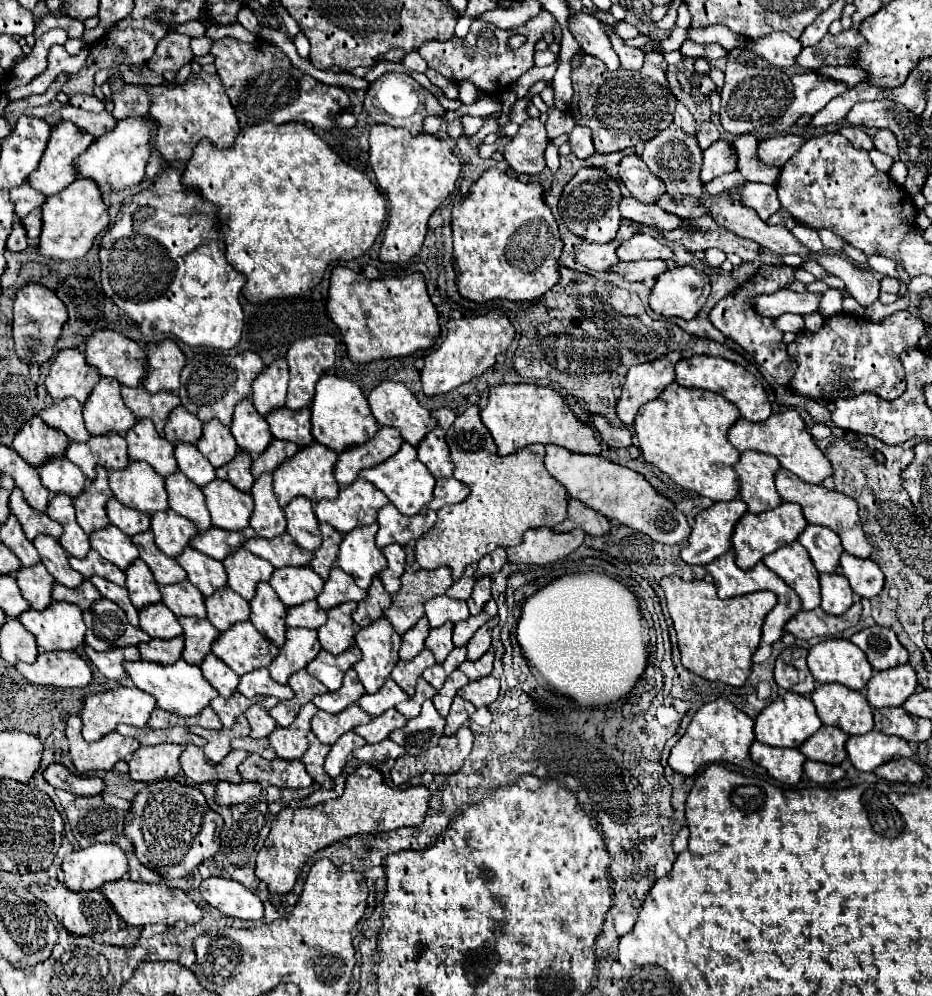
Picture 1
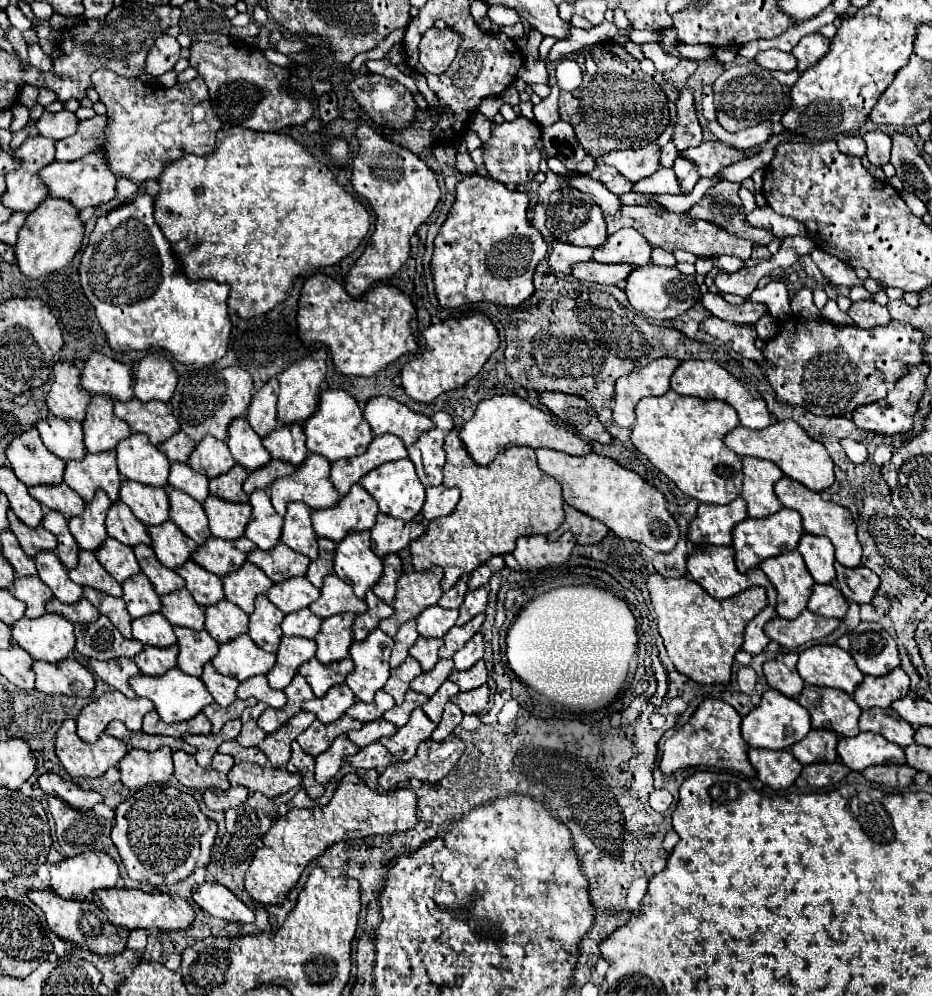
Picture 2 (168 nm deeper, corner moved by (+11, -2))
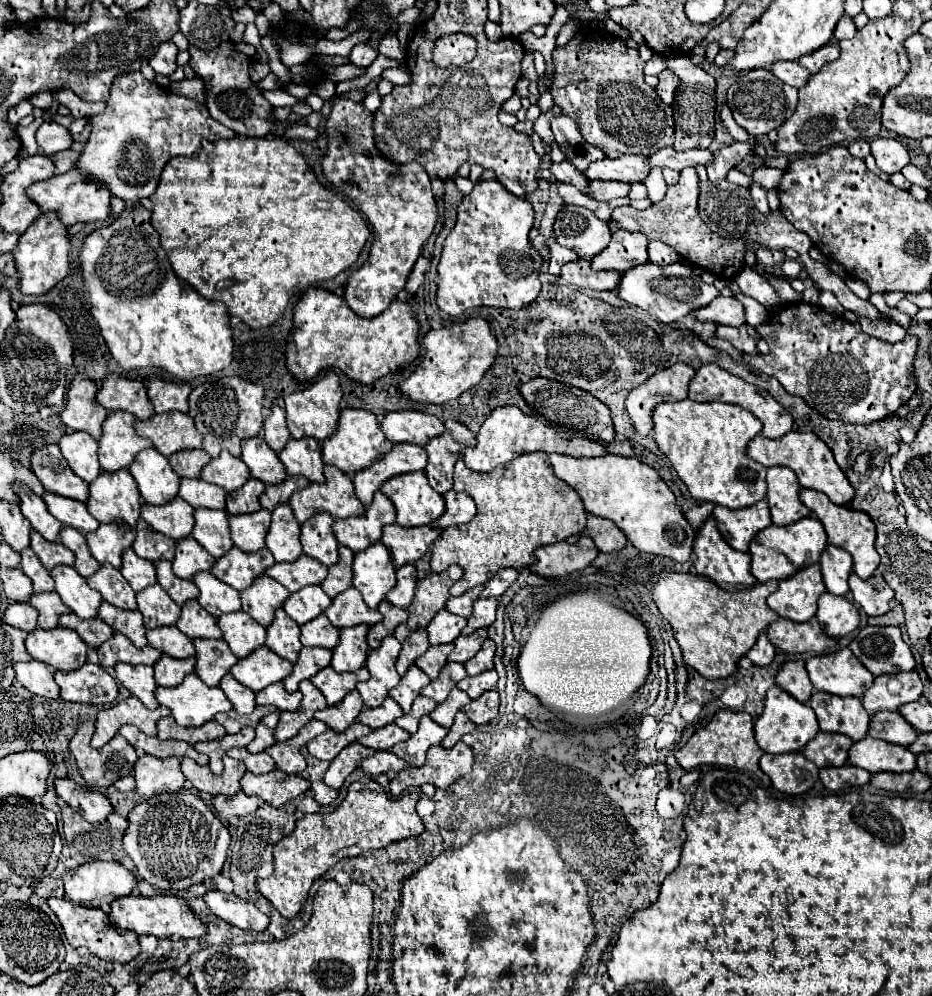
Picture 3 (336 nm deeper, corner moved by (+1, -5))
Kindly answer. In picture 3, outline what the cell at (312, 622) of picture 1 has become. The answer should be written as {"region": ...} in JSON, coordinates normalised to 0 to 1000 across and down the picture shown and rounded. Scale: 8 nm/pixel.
{"region":[[[347,616],[323,629],[323,647],[325,649],[359,651],[362,643],[364,643],[364,631],[359,631]]]}

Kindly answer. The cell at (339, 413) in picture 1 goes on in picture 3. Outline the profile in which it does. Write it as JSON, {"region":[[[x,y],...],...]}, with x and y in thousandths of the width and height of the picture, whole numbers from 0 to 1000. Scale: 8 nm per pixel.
{"region":[[[368,410],[364,416],[362,432],[351,442],[344,444],[344,456],[349,466],[362,468],[370,476],[381,476],[394,468],[398,468],[402,462],[407,462],[411,456],[420,452],[420,444],[409,434],[402,416],[389,412],[389,410]]]}

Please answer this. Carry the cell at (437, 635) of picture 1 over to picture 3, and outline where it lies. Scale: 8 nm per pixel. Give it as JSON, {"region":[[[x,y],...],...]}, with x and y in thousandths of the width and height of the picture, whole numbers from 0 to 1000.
{"region":[[[486,647],[475,649],[460,649],[460,653],[445,663],[445,667],[462,681],[467,683],[473,675],[473,671],[480,667],[480,657],[486,653]]]}

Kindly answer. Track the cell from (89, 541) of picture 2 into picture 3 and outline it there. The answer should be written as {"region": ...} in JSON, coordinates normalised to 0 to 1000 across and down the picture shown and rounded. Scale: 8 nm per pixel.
{"region":[[[134,524],[108,526],[102,534],[91,536],[100,560],[108,566],[117,564],[123,570],[130,568],[130,556],[134,550],[141,548],[143,538],[145,538],[145,530],[136,528]]]}

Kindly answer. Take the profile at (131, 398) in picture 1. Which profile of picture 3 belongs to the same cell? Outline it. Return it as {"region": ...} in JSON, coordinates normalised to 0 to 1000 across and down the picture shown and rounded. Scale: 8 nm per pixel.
{"region":[[[166,416],[158,424],[145,422],[145,432],[164,442],[164,448],[175,456],[183,458],[186,454],[201,450],[218,450],[218,438],[209,432],[207,422],[201,416]]]}

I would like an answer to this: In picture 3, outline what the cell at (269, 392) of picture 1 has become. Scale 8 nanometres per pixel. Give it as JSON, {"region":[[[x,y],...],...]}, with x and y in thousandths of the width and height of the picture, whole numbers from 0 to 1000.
{"region":[[[297,400],[291,408],[291,416],[284,420],[282,424],[282,440],[284,444],[295,452],[304,452],[304,448],[308,446],[308,442],[312,440],[310,432],[308,432],[308,424],[306,424],[306,408],[304,408],[304,400]]]}

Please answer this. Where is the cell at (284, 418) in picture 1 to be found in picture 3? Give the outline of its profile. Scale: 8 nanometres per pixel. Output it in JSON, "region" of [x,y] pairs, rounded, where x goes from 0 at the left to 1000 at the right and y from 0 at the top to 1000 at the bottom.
{"region":[[[312,440],[299,454],[310,478],[327,478],[334,484],[347,484],[344,446],[338,440]]]}

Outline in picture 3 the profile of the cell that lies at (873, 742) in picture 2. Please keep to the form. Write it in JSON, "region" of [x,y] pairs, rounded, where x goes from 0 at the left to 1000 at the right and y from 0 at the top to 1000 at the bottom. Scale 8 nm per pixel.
{"region":[[[930,739],[928,743],[915,745],[911,753],[911,765],[922,769],[935,777],[941,775],[980,775],[982,757],[977,757],[971,749],[962,749],[950,743],[939,743]]]}

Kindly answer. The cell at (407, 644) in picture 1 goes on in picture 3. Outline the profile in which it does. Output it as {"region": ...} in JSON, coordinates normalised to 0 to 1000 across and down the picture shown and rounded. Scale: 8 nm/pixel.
{"region":[[[456,631],[443,633],[441,639],[432,645],[430,657],[428,657],[428,661],[426,661],[426,675],[432,679],[432,677],[437,675],[437,671],[445,665],[445,661],[450,661],[458,651],[460,651],[458,633],[456,633]]]}

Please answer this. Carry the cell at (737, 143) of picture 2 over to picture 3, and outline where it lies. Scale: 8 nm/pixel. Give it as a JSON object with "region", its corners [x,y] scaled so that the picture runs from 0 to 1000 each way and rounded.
{"region":[[[786,143],[784,147],[776,147],[774,151],[767,153],[767,161],[765,165],[759,169],[759,177],[763,183],[771,183],[780,177],[780,173],[784,169],[791,167],[791,163],[795,163],[802,155],[819,155],[819,147],[810,145],[806,149],[804,143]]]}

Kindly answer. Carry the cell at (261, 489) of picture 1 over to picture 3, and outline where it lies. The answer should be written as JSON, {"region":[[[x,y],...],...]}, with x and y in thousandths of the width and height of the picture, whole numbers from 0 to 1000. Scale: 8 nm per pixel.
{"region":[[[310,506],[295,508],[291,516],[291,528],[284,538],[284,548],[295,558],[295,564],[312,564],[323,558],[321,544],[321,524],[317,522]]]}

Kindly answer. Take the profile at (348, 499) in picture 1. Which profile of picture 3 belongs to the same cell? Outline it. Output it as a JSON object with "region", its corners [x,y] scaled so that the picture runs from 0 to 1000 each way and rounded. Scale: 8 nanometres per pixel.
{"region":[[[409,494],[402,496],[398,508],[392,510],[392,516],[368,520],[357,524],[357,536],[364,546],[387,554],[409,540],[409,530],[424,524],[424,508]]]}

